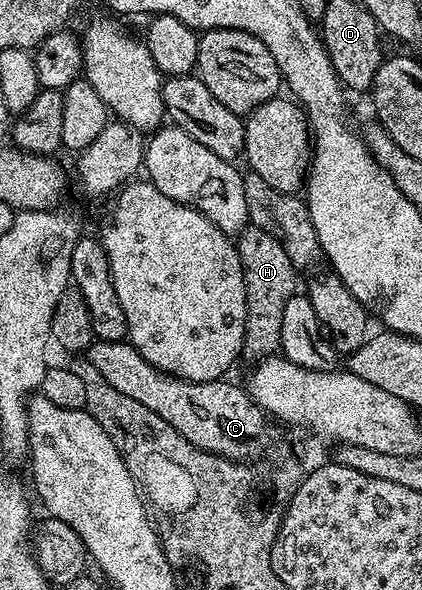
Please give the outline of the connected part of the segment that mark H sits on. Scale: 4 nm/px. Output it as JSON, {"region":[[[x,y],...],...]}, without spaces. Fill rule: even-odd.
{"region":[[[247,227],[236,237],[246,288],[246,322],[242,357],[250,360],[250,363],[273,357],[281,350],[284,307],[288,299],[296,296],[297,289],[294,288],[298,285],[297,279],[294,278],[296,270],[292,259],[288,259],[288,251],[284,251],[284,247],[269,228],[258,228],[262,229]]]}

